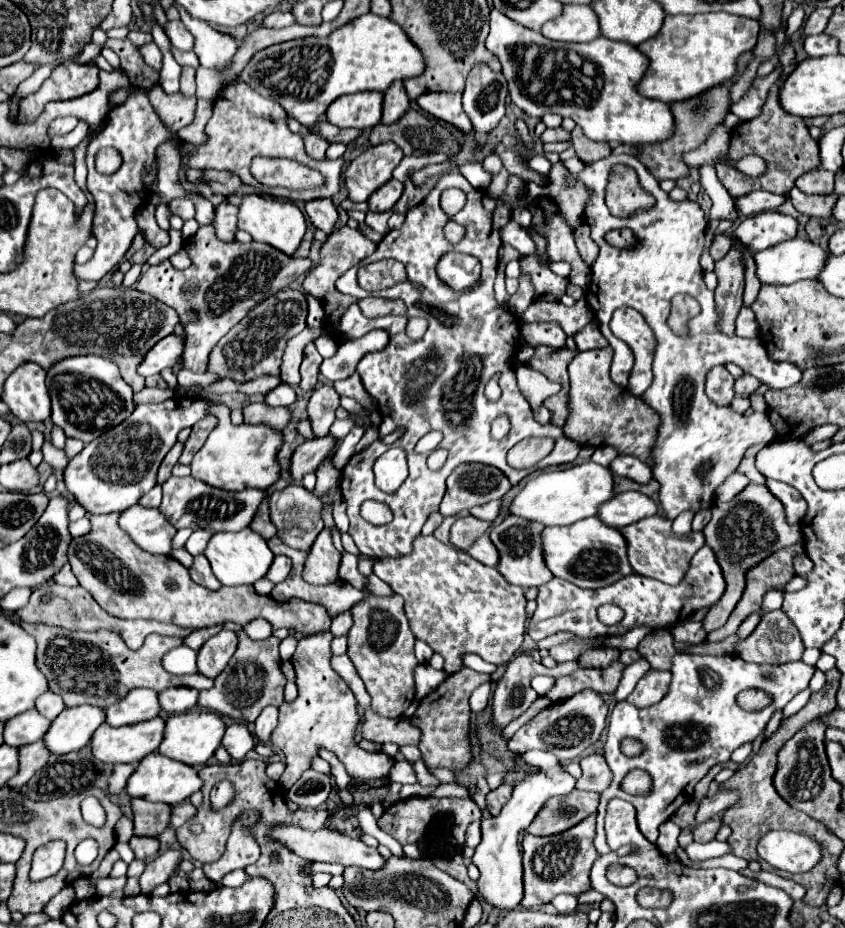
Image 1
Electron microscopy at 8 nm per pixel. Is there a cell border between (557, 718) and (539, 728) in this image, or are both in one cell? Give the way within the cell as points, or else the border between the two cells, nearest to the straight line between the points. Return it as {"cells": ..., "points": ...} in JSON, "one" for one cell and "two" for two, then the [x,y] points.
{"cells":"one","points":[[548,723]]}

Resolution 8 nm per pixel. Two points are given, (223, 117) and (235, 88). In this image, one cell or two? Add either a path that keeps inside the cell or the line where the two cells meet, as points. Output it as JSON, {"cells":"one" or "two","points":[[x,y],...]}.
{"cells":"one","points":[[230,104]]}

